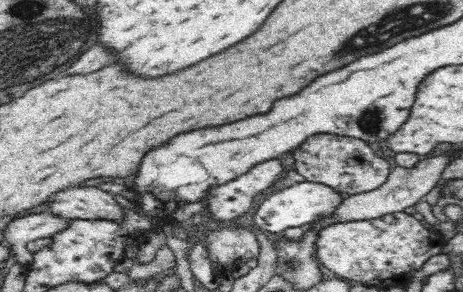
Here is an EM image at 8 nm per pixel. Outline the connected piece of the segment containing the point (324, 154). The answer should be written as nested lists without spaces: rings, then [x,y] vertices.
[[[315,133],[307,137],[290,155],[294,158],[295,170],[306,181],[327,185],[348,196],[378,189],[387,180],[392,167],[376,156],[366,141],[334,133]]]

